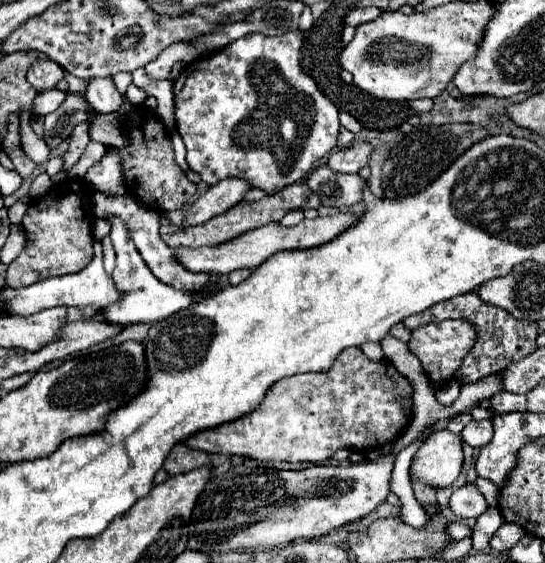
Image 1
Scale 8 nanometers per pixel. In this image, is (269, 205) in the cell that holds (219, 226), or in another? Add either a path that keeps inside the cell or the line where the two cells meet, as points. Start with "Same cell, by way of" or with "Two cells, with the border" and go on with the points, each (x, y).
Same cell, by way of (221, 227), (259, 222)

